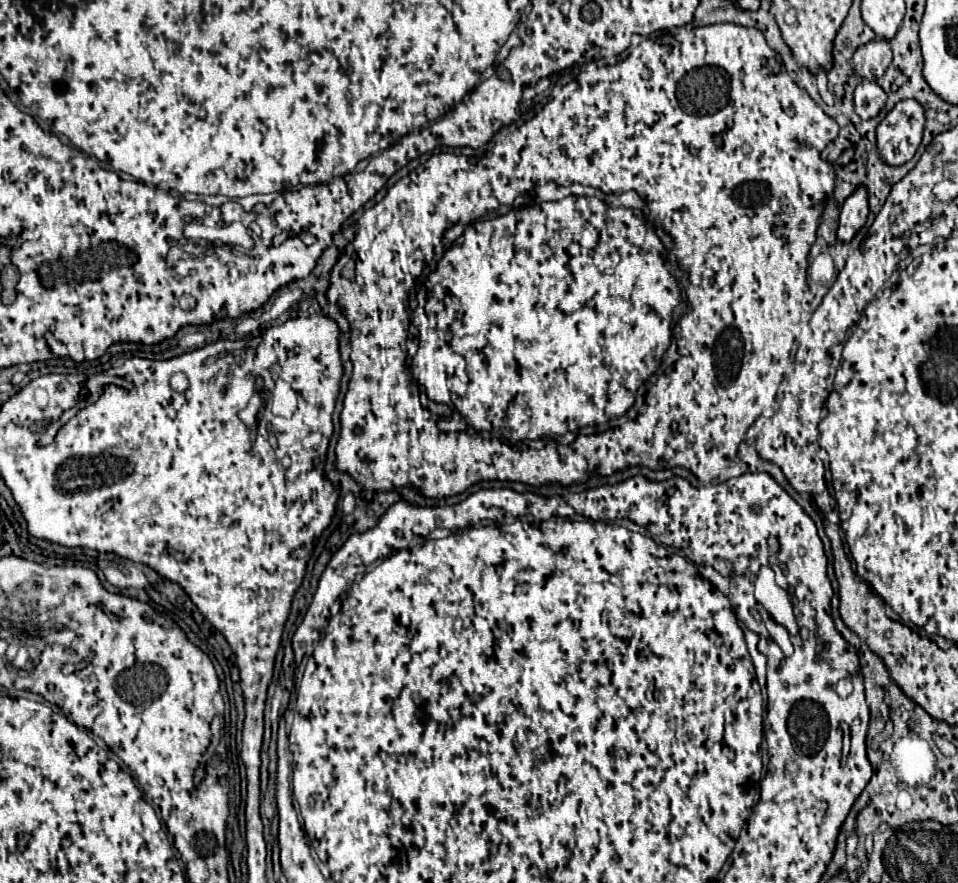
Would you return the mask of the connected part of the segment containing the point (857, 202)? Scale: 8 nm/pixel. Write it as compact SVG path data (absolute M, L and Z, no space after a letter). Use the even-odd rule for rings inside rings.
M859 187L841 207L837 239L843 243L849 243L853 239L853 235L865 225L867 215L869 215L867 191L865 191L865 187Z

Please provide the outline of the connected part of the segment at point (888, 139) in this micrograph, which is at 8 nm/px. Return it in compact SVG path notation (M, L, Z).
M915 99L899 101L876 130L881 158L891 167L911 161L925 127L925 111Z

